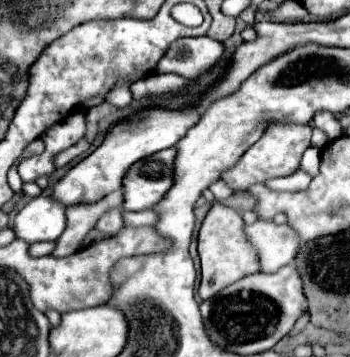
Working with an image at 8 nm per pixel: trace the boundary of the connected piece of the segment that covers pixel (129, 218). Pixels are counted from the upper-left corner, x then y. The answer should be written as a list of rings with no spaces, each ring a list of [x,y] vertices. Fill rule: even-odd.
[[[150,209],[150,211],[138,211],[138,213],[124,211],[124,213],[122,213],[122,217],[124,217],[124,225],[130,225],[130,227],[154,225],[154,223],[158,221],[158,213],[154,213],[152,209]]]

